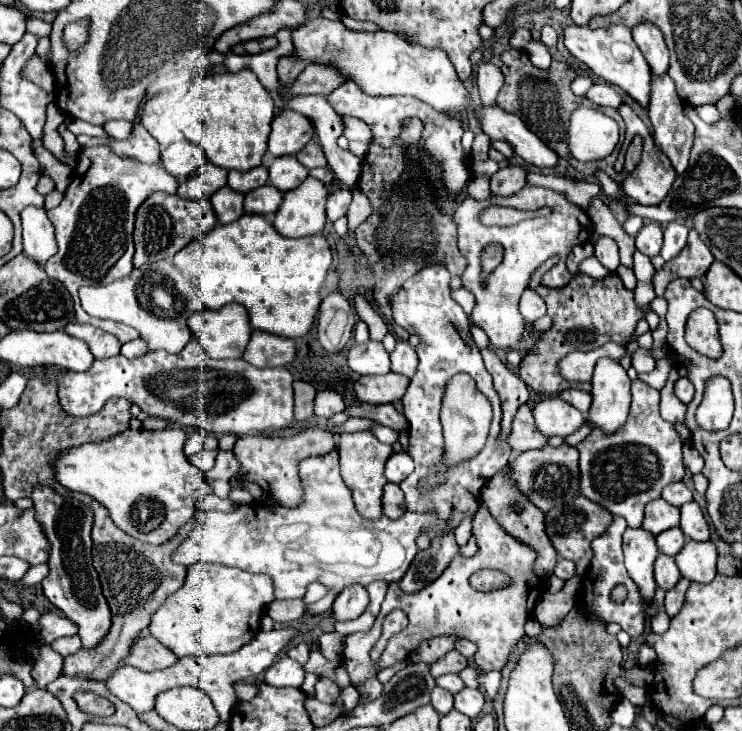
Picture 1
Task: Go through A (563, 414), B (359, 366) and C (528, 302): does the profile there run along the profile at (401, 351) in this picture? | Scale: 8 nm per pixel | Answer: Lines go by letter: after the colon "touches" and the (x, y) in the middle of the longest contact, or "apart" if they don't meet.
A: apart
B: touches (390, 362)
C: apart

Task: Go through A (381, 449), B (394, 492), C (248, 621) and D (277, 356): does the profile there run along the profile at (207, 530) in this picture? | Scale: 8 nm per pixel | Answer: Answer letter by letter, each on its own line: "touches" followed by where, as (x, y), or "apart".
A: touches (351, 490)
B: touches (393, 518)
C: touches (239, 569)
D: apart

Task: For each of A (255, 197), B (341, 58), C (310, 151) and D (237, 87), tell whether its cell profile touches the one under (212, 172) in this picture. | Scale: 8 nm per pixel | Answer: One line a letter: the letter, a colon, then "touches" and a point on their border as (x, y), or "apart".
A: apart
B: apart
C: apart
D: touches (217, 165)

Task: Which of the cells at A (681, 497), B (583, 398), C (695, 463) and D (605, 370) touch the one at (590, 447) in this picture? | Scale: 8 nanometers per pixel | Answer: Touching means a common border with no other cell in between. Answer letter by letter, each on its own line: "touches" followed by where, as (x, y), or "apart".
A: touches (667, 485)
B: apart
C: touches (682, 458)
D: touches (627, 415)

